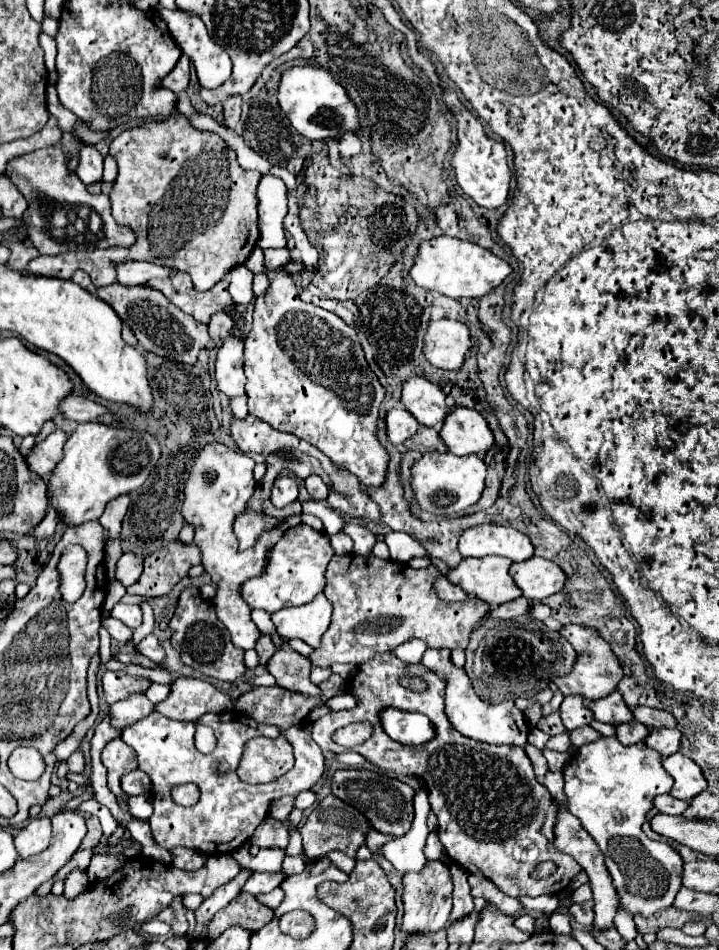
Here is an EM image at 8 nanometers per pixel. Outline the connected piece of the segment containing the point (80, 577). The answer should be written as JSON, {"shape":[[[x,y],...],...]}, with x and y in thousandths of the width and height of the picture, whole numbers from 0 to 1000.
{"shape":[[[110,574],[92,577],[81,593],[83,603],[83,626],[92,635],[103,635],[118,621],[118,598],[121,583]]]}

